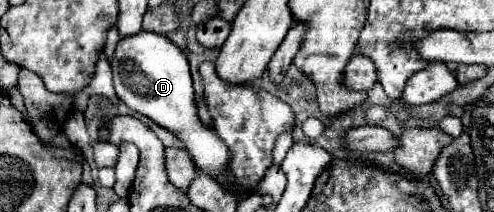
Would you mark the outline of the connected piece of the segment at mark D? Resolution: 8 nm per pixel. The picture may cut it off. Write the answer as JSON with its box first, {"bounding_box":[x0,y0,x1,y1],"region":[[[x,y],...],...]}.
{"bounding_box":[112,31,238,193],"region":[[[140,31],[132,37],[122,37],[114,49],[112,73],[114,73],[114,89],[122,103],[150,117],[158,125],[174,131],[184,141],[184,149],[190,151],[198,169],[214,177],[226,191],[230,193],[238,191],[232,181],[220,175],[220,171],[224,171],[224,167],[228,165],[230,157],[228,149],[226,145],[222,145],[222,141],[210,127],[204,127],[200,123],[194,103],[188,59],[168,37],[148,31]]]}

